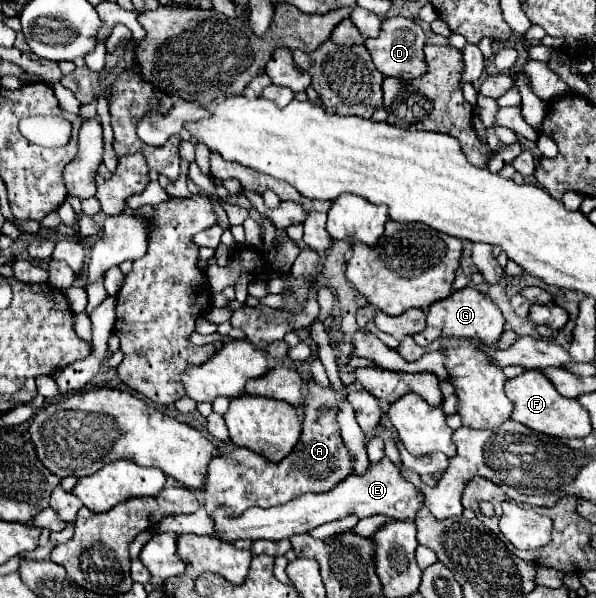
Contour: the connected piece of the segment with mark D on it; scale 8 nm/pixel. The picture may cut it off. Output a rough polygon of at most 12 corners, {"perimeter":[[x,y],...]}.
{"perimeter":[[389,17],[365,39],[385,77],[413,81],[427,71],[423,29]]}

